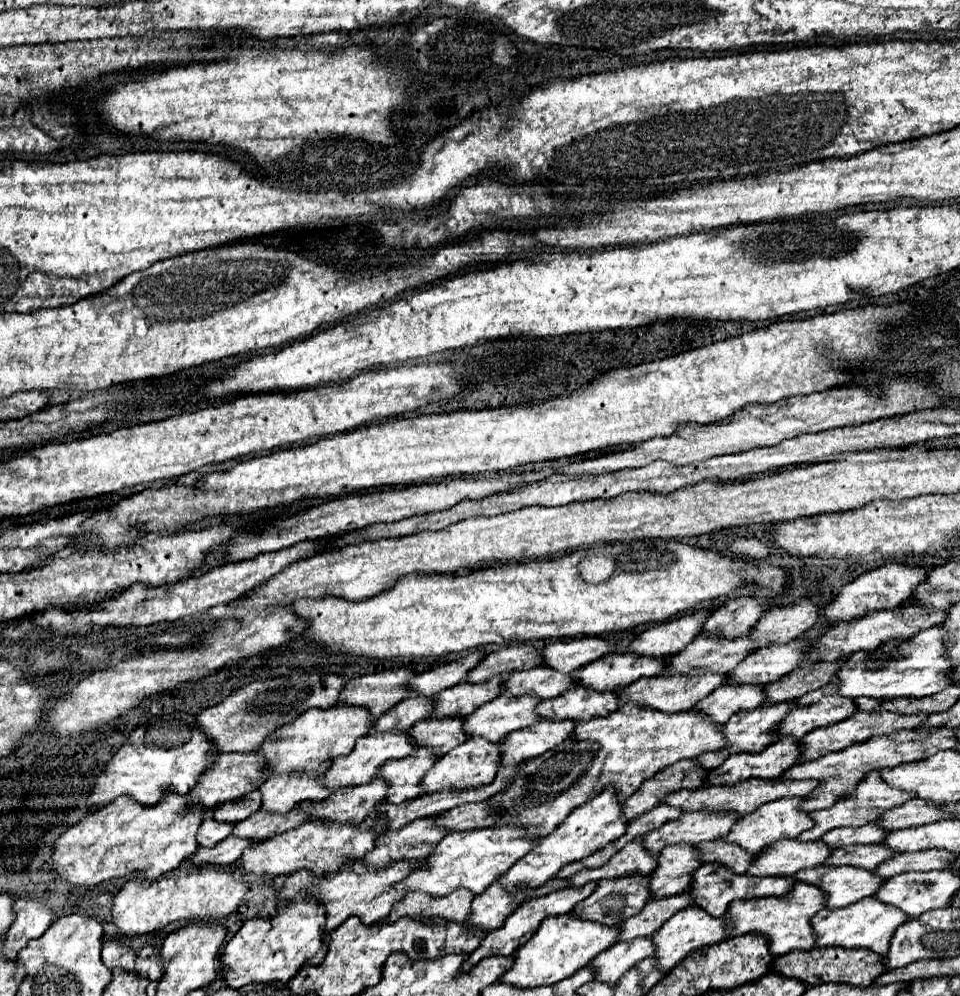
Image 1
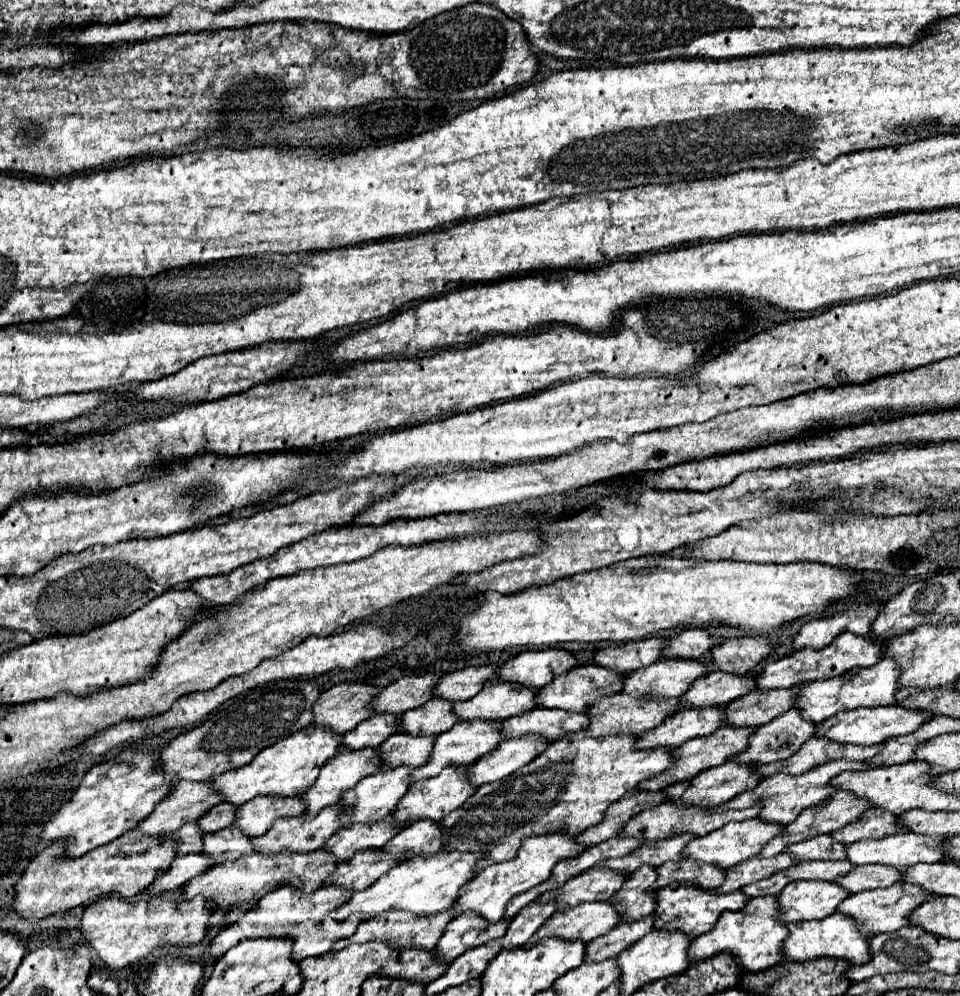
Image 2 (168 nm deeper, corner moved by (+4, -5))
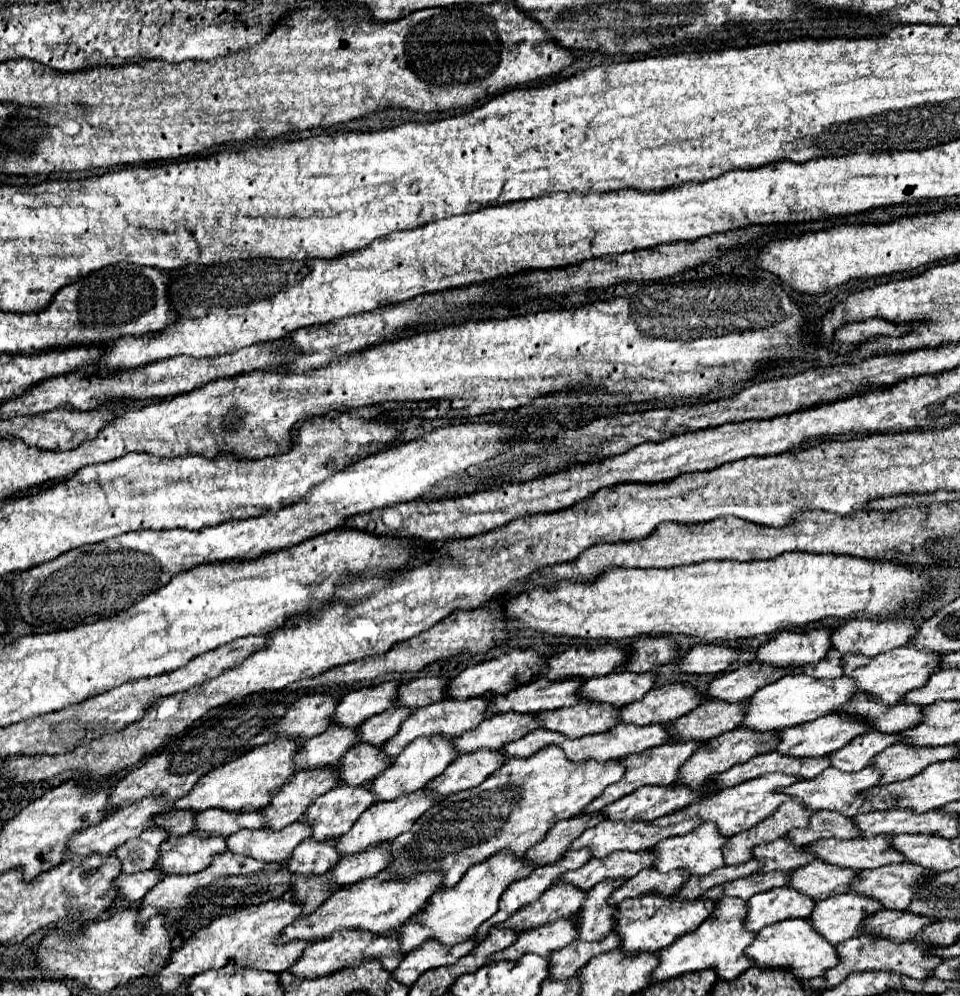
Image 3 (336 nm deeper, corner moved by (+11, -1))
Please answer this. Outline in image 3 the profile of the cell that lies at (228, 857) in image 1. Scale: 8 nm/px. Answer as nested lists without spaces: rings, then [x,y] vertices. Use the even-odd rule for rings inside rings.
[[[158,868],[134,872],[134,874],[122,874],[116,880],[118,896],[128,898],[128,900],[142,900],[146,896],[146,892],[150,888],[154,888],[162,878],[164,878],[164,872]]]

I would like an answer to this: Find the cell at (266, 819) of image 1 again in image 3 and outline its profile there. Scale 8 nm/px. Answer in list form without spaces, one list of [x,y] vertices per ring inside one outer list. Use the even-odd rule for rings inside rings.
[[[190,832],[186,836],[170,838],[160,848],[160,860],[156,866],[166,874],[188,874],[208,868],[216,854],[228,852],[226,838],[220,834],[200,836]]]

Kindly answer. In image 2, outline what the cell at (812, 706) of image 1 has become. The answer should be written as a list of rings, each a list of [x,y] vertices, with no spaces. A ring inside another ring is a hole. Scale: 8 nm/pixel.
[[[791,708],[779,718],[755,728],[755,734],[751,734],[749,738],[747,750],[731,760],[739,764],[767,764],[785,760],[795,754],[795,750],[799,750],[799,746],[813,734],[815,724],[803,722],[799,718],[799,712]]]

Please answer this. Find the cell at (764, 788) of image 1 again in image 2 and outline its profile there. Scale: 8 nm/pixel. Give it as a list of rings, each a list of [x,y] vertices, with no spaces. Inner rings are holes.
[[[663,802],[655,808],[645,810],[643,814],[637,814],[635,818],[631,818],[631,822],[627,822],[627,826],[623,828],[623,834],[617,836],[629,836],[629,838],[639,838],[643,842],[655,842],[655,840],[663,840],[663,838],[671,838],[671,836],[679,836],[679,834],[693,834],[693,836],[707,836],[713,830],[719,830],[721,826],[729,824],[729,822],[741,822],[741,820],[749,820],[755,818],[759,814],[761,806],[751,806],[745,810],[727,810],[721,814],[707,814],[703,808],[697,806],[675,806],[669,802]]]

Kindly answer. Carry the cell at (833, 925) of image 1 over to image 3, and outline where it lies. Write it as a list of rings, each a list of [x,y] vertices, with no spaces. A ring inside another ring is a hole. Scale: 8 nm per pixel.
[[[792,918],[792,920],[782,920],[772,926],[766,926],[764,930],[758,932],[756,940],[752,942],[752,946],[748,946],[746,952],[756,962],[756,966],[760,966],[760,968],[788,968],[796,974],[796,978],[802,978],[802,980],[816,978],[840,962],[836,946],[826,942],[814,930],[814,926],[810,924],[808,918]],[[784,958],[800,958],[800,962],[784,962]]]

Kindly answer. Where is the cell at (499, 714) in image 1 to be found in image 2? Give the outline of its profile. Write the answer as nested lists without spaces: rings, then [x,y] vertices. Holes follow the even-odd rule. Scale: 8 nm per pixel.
[[[475,720],[475,722],[457,722],[451,730],[439,734],[435,738],[435,746],[431,750],[431,758],[427,762],[427,766],[419,766],[411,772],[411,782],[417,782],[417,780],[423,780],[423,778],[433,778],[433,776],[439,776],[439,772],[447,766],[467,766],[471,762],[475,762],[477,758],[481,758],[483,754],[487,754],[489,750],[493,750],[499,740],[505,738],[505,734],[501,734],[501,722],[481,722],[481,720]]]

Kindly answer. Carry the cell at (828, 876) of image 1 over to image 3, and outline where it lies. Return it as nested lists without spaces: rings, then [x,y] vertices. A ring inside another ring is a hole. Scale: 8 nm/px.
[[[792,886],[772,888],[768,892],[760,892],[748,900],[748,916],[746,930],[760,932],[764,926],[770,926],[788,918],[808,918],[814,910],[816,902],[810,896],[800,894]]]

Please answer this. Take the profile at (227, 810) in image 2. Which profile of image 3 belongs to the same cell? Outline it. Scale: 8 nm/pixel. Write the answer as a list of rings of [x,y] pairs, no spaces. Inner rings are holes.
[[[170,810],[166,814],[158,814],[154,820],[156,826],[168,830],[172,836],[184,836],[196,828],[196,816],[198,812],[194,810]]]

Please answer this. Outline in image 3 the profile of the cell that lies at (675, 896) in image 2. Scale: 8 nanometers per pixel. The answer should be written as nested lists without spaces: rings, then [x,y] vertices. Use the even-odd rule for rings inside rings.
[[[656,892],[622,900],[618,904],[616,932],[622,936],[622,948],[628,952],[658,952],[670,946],[680,936],[696,930],[714,910],[714,900],[680,900],[676,896],[662,896]]]

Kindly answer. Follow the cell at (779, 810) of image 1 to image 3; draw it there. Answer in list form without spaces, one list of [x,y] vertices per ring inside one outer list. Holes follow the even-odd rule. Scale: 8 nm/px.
[[[704,822],[700,828],[696,828],[694,832],[690,834],[684,834],[684,836],[672,836],[672,838],[666,838],[664,842],[658,842],[658,846],[654,848],[656,852],[656,862],[654,862],[654,868],[662,870],[662,872],[670,872],[670,870],[676,870],[676,868],[684,868],[696,876],[704,876],[716,868],[722,868],[724,866],[724,854],[722,854],[722,846],[728,842],[726,836],[720,834],[720,830],[716,828],[714,822]]]

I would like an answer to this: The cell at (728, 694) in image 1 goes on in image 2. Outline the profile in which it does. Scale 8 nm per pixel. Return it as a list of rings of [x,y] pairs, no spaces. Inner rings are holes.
[[[691,708],[665,718],[661,726],[641,734],[635,748],[677,748],[683,742],[699,736],[713,734],[723,726],[723,708]]]

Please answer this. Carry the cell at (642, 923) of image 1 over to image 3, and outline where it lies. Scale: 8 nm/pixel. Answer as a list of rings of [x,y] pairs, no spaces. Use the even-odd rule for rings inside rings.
[[[616,932],[608,934],[606,938],[598,942],[586,942],[586,940],[576,940],[550,956],[550,978],[572,978],[576,972],[586,966],[594,956],[608,952],[612,948],[620,946],[620,936]]]

